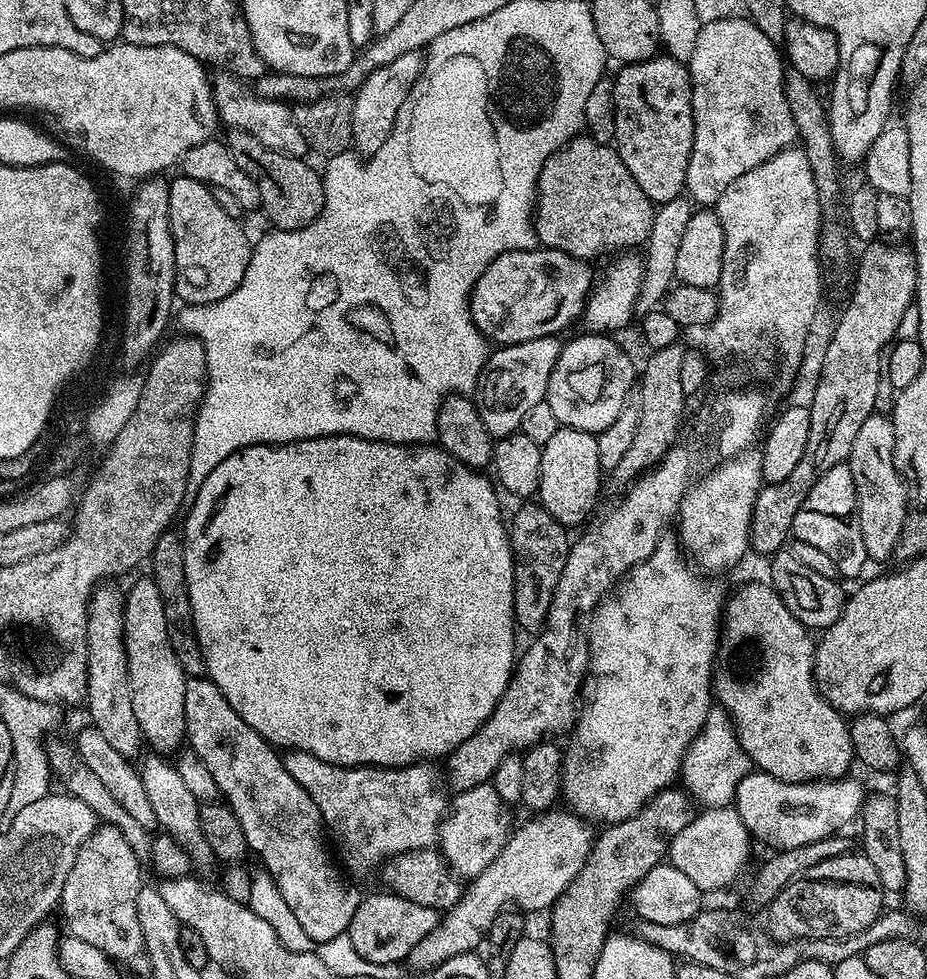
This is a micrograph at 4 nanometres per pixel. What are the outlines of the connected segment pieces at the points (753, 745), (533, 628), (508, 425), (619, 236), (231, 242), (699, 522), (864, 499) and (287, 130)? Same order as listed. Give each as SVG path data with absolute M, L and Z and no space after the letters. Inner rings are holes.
M771 583L744 584L733 596L731 593L727 597L720 629L720 646L716 649L716 664L712 668L712 690L719 707L726 709L728 715L731 716L740 745L746 750L746 754L759 771L770 774L775 780L794 782L795 784L839 780L849 775L848 767L854 764L850 730L848 729L849 721L821 694L820 689L816 686L816 640L813 633L805 628L802 621L794 618L794 614L790 614L786 602L782 602L782 598L777 594Z
M524 502L510 516L510 539L512 541L512 589L514 590L514 614L516 623L531 634L543 628L550 602L554 602L554 590L570 547L569 529L558 523L539 502Z
M547 336L534 338L530 342L506 344L489 355L478 392L478 407L480 418L486 422L486 430L492 437L508 436L517 431L526 410L546 399L550 374L558 362L561 349L562 344L557 337Z
M581 134L558 149L540 171L534 205L536 238L545 248L557 248L574 258L592 262L595 256L604 256L607 252L620 254L625 250L636 250L639 244L640 247L647 245L656 209L657 205L642 194L642 186L638 186L634 174L626 170L626 162L622 162L615 147L612 144L599 144L592 136Z
M177 174L168 185L170 230L174 238L176 295L185 305L212 304L226 298L240 283L248 269L253 245L248 244L243 223L218 206L212 188L194 178Z
M745 450L725 460L728 461L718 465L697 488L695 485L689 491L688 495L684 497L684 503L680 505L678 513L678 525L680 524L678 538L682 543L683 551L688 553L693 561L698 560L701 564L699 567L706 568L710 571L707 573L710 574L716 574L712 572L720 572L723 568L730 567L735 560L742 559L746 554L749 555L754 502L758 498L760 489L765 485L759 451Z
M874 414L862 422L846 461L850 474L854 474L856 513L862 530L862 542L872 562L893 559L892 551L898 544L898 534L902 534L904 519L910 511L908 490L894 466L894 426L887 415L880 415Z
M231 74L221 75L221 80L215 81L213 96L216 99L216 110L221 121L229 125L229 129L246 134L254 134L262 146L270 150L285 152L287 156L303 157L309 151L306 138L302 136L302 130L298 128L296 113L283 100L267 100L257 96L255 91L248 92L243 83ZM305 152L305 153L304 153Z

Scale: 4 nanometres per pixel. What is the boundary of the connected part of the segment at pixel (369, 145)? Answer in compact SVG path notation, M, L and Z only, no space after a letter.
M420 52L402 54L402 58L394 58L394 62L386 62L386 66L371 72L356 89L352 102L352 143L361 157L372 156L378 146L390 138L398 110L402 102L406 102L408 92L423 70L424 62Z

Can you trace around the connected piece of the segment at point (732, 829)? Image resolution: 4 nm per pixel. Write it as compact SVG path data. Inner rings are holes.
M735 807L705 808L693 815L690 823L676 836L671 837L667 859L682 874L687 874L701 890L708 894L715 888L724 888L740 876L740 871L748 864L748 855L752 852L753 841L748 827L736 812ZM749 840L749 841L748 841Z

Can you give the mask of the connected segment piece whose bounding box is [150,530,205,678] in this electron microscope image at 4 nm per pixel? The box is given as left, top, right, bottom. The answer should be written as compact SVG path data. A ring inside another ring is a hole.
M179 531L163 532L158 542L154 542L154 550L150 557L151 564L150 579L156 583L160 591L162 610L166 614L166 634L170 634L170 646L174 646L174 654L178 654L178 662L184 667L189 677L203 677L205 675L204 655L202 646L196 637L196 627L190 610L190 598L186 586L186 566L184 565L184 538Z

